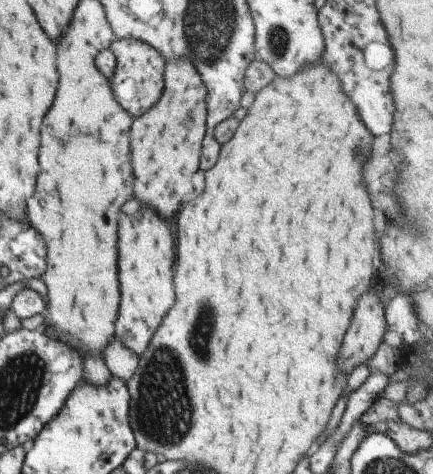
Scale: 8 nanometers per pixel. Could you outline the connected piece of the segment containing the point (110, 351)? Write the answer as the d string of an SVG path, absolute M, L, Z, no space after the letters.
M117 338L109 340L109 344L103 348L103 360L113 376L126 382L133 376L138 365L138 356L125 348Z

